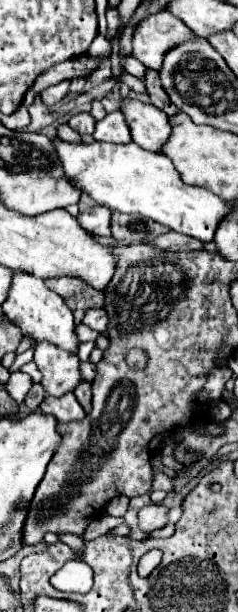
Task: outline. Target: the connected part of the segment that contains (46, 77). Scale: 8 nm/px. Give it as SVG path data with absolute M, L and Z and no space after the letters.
M89 57L86 63L81 63L77 59L65 61L52 68L45 70L36 78L32 89L41 93L50 86L72 78L88 78L96 71L101 64L101 59Z

